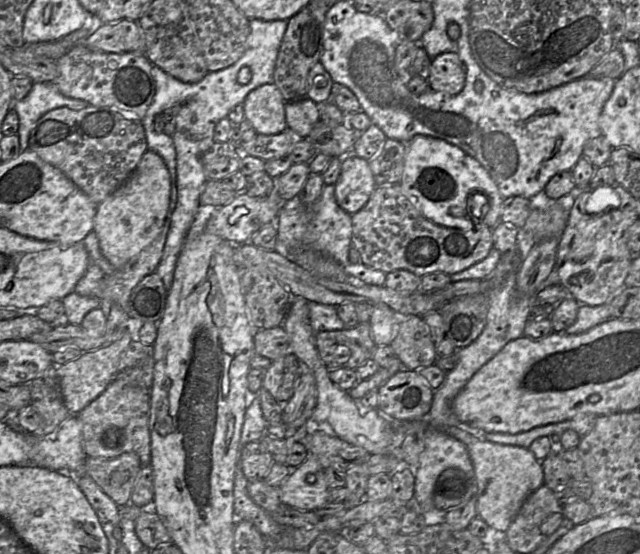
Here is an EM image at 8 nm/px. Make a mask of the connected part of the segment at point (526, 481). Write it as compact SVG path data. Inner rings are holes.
M457 426L445 428L445 432L462 441L474 466L477 486L477 517L483 519L493 532L505 532L525 500L544 484L544 473L539 461L529 448L503 445L479 439Z

